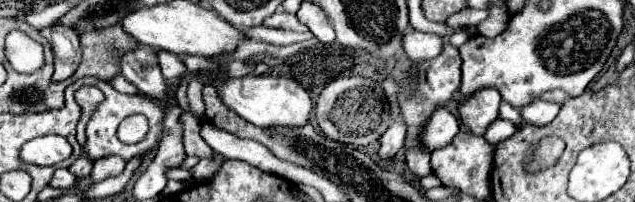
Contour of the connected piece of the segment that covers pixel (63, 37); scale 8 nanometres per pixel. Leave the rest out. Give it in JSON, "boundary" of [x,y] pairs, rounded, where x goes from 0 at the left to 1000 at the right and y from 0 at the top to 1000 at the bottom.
{"boundary":[[[87,124],[80,144],[65,153],[68,183],[77,193],[87,272],[87,401],[106,391],[124,322],[129,248],[126,243],[124,173],[112,139]]]}

